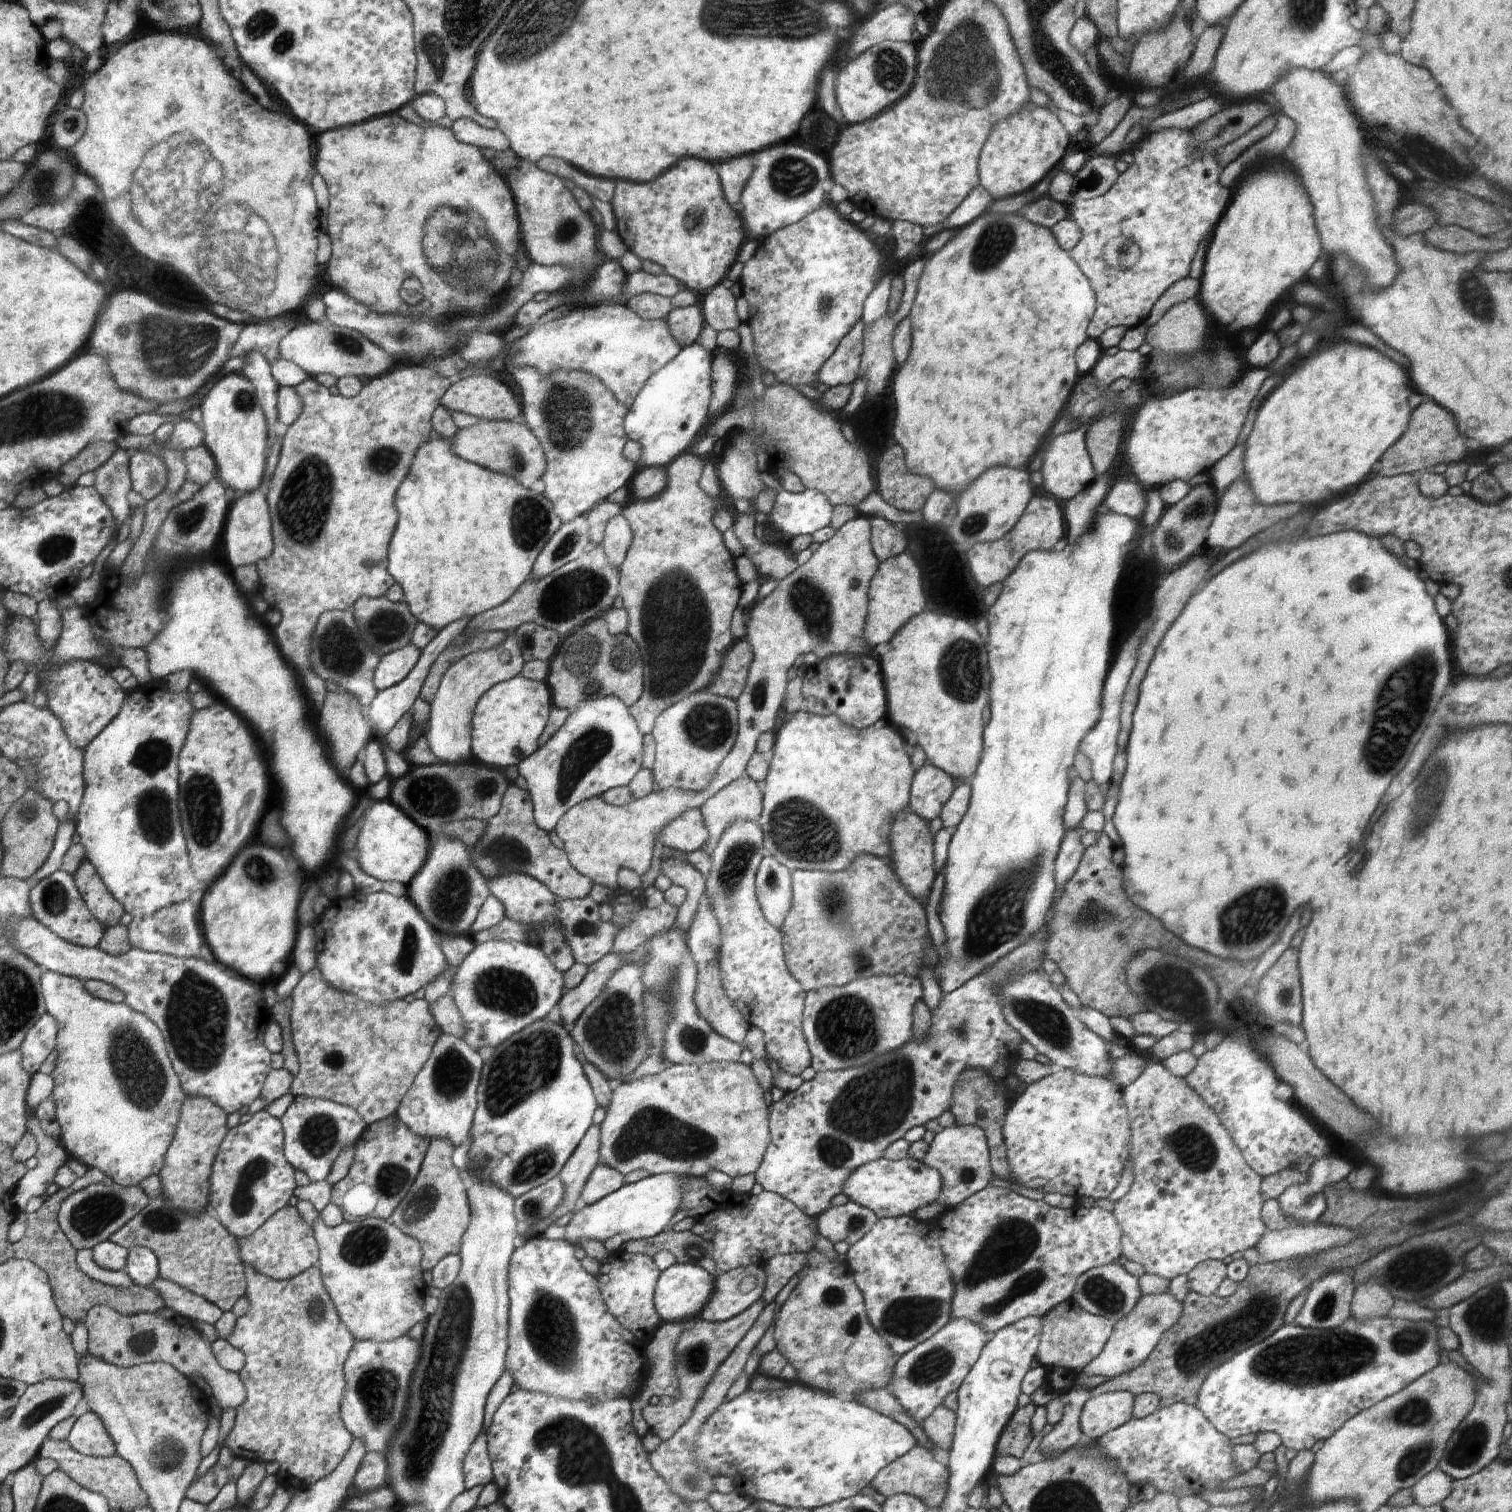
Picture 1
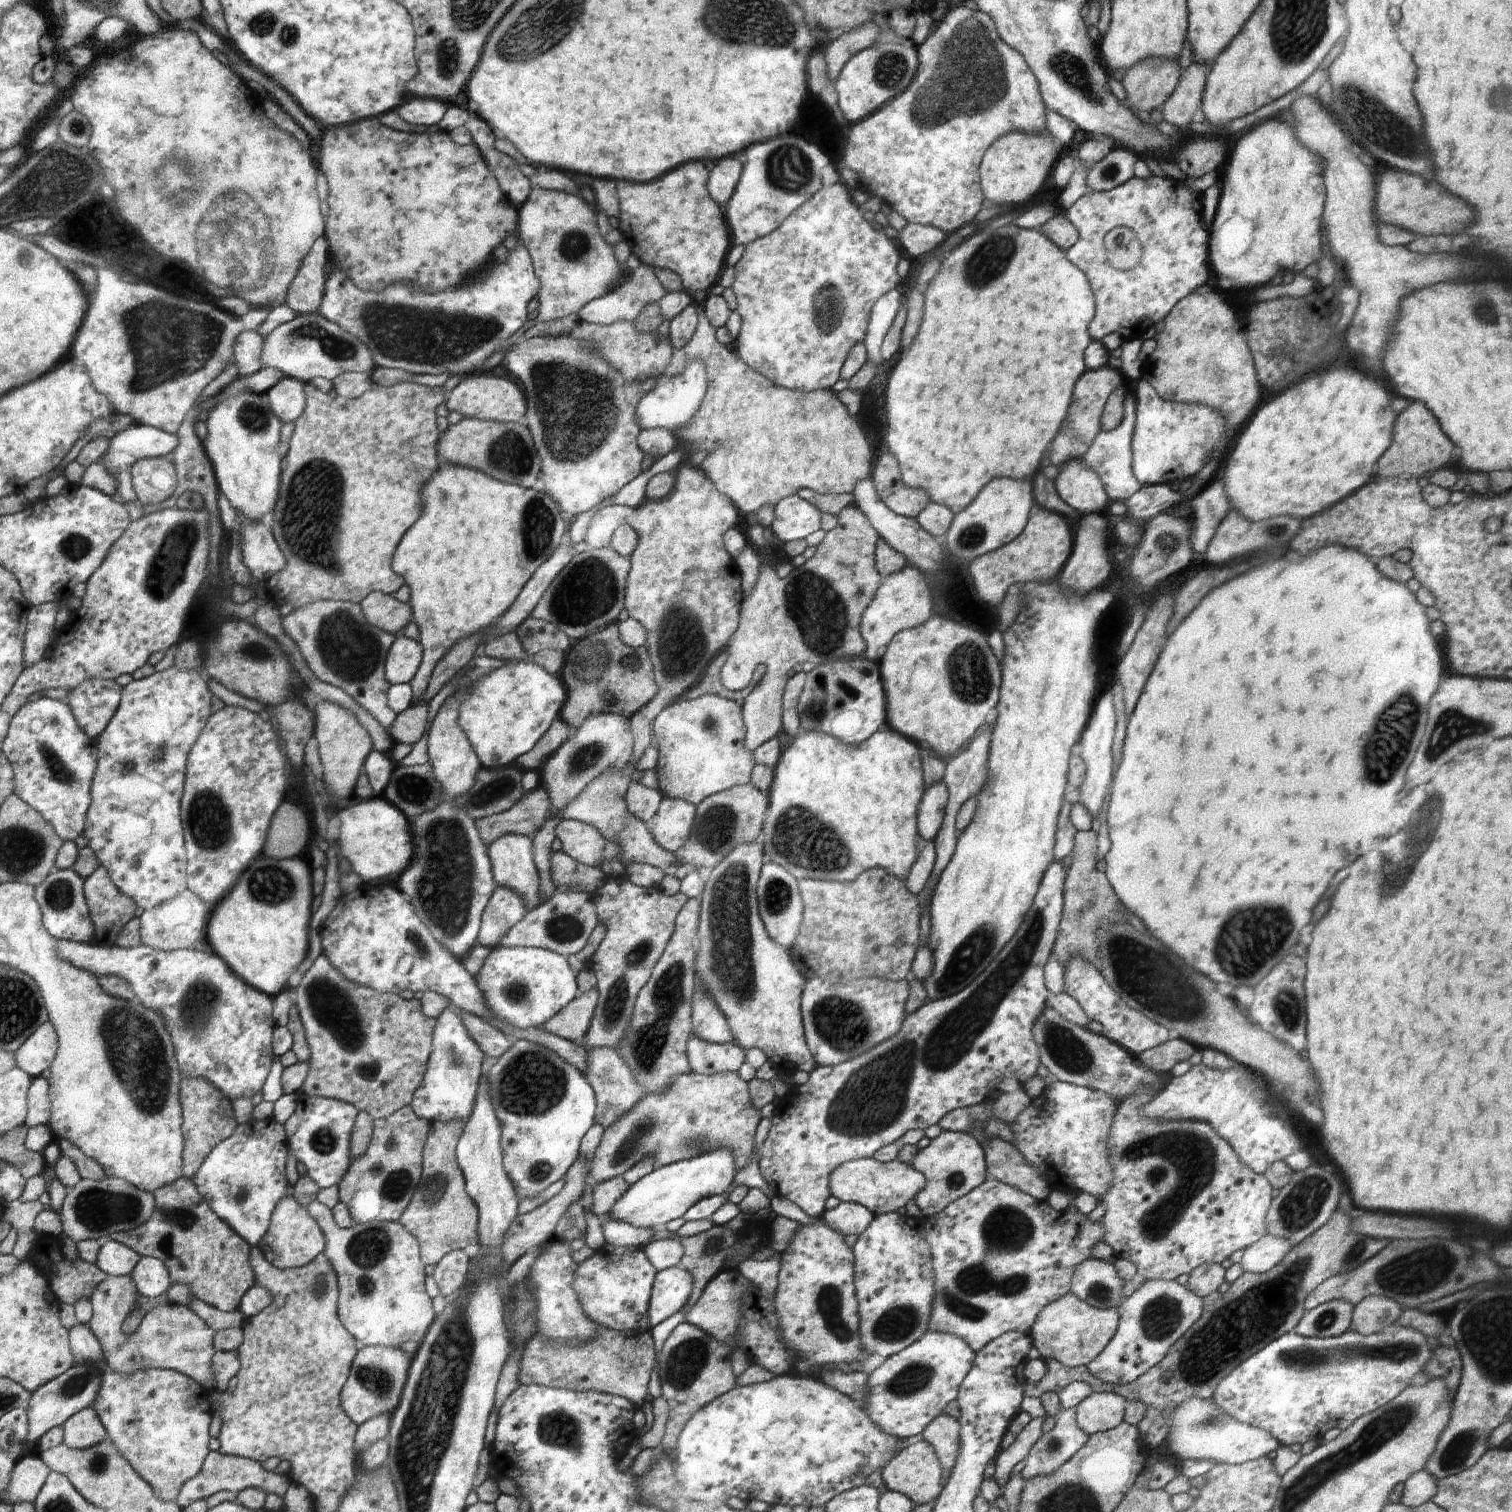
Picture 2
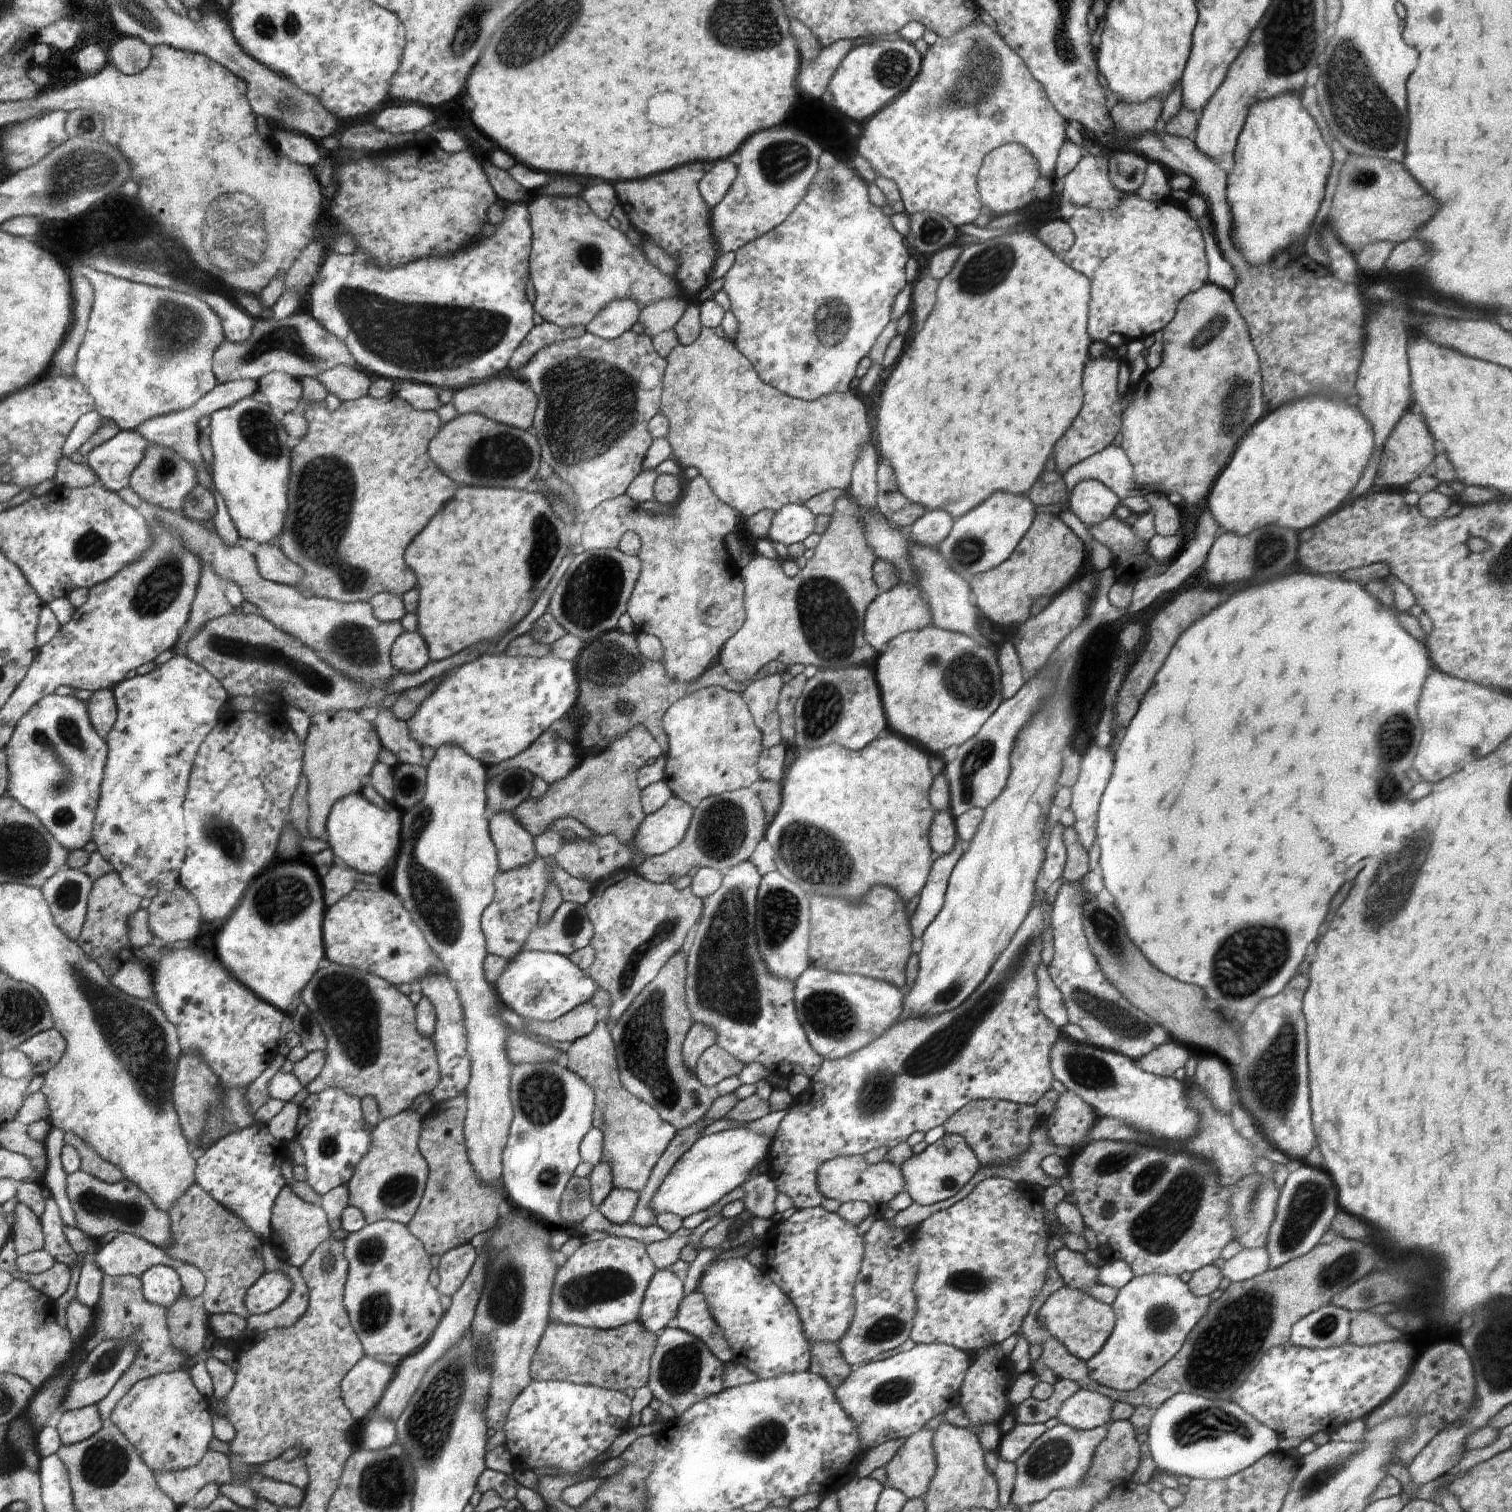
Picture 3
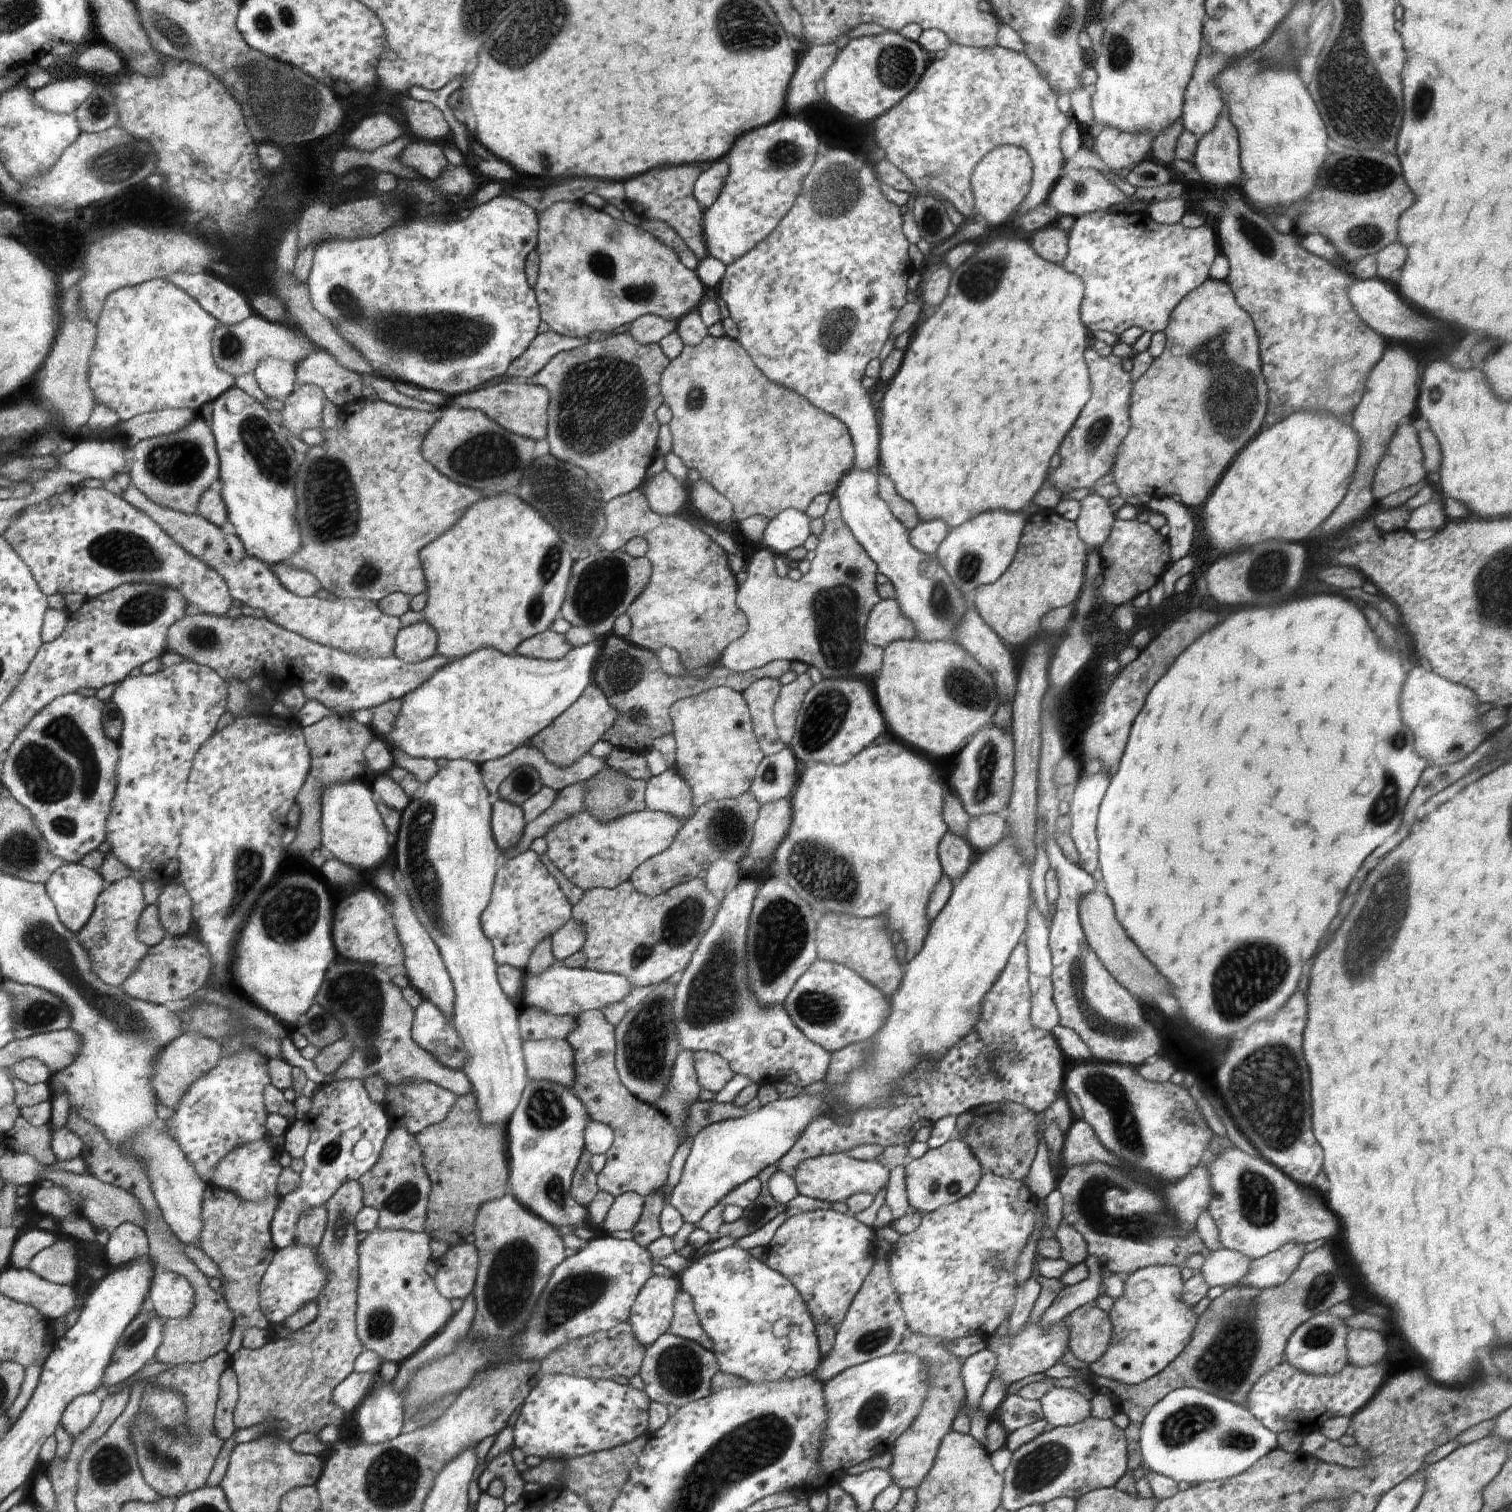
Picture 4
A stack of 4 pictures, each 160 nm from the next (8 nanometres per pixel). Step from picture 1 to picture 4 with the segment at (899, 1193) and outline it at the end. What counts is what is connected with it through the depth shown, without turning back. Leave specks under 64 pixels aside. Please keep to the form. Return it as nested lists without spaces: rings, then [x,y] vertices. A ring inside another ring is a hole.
[[[832,1153],[802,1161],[793,1179],[799,1194],[833,1203],[844,1202],[856,1193],[868,1193],[875,1198],[876,1194],[889,1183],[889,1172],[889,1169],[876,1160],[861,1161],[846,1153]]]

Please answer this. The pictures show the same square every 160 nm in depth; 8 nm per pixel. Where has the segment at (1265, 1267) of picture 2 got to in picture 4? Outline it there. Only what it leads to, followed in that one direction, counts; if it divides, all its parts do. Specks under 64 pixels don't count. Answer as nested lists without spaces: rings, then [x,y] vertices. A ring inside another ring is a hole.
[[[1232,1249],[1205,1251],[1201,1272],[1210,1287],[1231,1287],[1251,1271],[1253,1259]]]

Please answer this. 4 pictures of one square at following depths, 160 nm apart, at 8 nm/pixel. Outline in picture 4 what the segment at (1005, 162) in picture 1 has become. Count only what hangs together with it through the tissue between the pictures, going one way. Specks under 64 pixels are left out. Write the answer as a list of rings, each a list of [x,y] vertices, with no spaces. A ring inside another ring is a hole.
[[[1012,144],[997,146],[978,162],[972,173],[971,187],[976,198],[976,212],[984,216],[988,228],[1011,221],[1030,190],[1032,175],[1033,160],[1030,155],[1022,147]]]

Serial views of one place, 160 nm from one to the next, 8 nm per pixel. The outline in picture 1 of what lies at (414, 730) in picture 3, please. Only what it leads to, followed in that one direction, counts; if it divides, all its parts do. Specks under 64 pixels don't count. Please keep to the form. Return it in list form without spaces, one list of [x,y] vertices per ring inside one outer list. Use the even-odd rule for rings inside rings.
[[[518,675],[494,685],[477,702],[476,715],[473,717],[473,749],[476,758],[488,766],[503,769],[520,765],[525,758],[532,756],[540,748],[540,736],[549,722],[553,706],[552,694],[545,681],[534,681]]]

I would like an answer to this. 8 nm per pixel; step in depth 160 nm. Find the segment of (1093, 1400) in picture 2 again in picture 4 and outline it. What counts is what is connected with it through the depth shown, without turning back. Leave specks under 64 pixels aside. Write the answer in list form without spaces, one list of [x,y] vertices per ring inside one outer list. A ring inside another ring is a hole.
[[[1052,1388],[1040,1399],[1043,1418],[1052,1426],[1072,1426],[1091,1416],[1091,1402],[1077,1389]]]

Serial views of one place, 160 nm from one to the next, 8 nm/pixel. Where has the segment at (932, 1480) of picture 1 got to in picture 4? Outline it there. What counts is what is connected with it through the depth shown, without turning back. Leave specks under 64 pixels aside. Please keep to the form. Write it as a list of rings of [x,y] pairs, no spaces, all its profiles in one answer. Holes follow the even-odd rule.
[[[910,1333],[902,1339],[898,1350],[896,1350],[896,1352],[915,1354],[935,1368],[935,1379],[925,1396],[918,1416],[914,1419],[913,1424],[897,1438],[892,1450],[893,1463],[888,1471],[891,1474],[892,1482],[902,1490],[916,1489],[926,1478],[937,1455],[937,1448],[942,1438],[949,1433],[952,1421],[958,1414],[957,1410],[966,1396],[961,1377],[963,1359],[948,1353],[946,1348],[942,1348],[945,1344],[946,1342],[941,1339]]]

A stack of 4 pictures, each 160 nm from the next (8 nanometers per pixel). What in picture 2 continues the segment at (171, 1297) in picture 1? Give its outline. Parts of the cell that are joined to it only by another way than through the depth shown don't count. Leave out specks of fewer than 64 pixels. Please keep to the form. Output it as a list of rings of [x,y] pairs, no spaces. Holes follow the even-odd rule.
[[[192,1297],[186,1307],[190,1308],[197,1317],[200,1317],[215,1332],[224,1330],[224,1328],[238,1328],[238,1326],[242,1328],[248,1319],[239,1309],[223,1311],[196,1297]]]

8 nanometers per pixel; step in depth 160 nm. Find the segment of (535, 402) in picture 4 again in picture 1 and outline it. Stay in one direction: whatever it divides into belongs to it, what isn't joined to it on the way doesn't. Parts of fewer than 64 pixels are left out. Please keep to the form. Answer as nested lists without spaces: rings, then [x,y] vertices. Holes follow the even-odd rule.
[[[476,374],[463,378],[461,381],[451,384],[442,398],[442,406],[449,412],[466,412],[480,419],[489,421],[512,421],[517,422],[520,418],[520,408],[512,396],[512,392],[496,378],[488,374]]]

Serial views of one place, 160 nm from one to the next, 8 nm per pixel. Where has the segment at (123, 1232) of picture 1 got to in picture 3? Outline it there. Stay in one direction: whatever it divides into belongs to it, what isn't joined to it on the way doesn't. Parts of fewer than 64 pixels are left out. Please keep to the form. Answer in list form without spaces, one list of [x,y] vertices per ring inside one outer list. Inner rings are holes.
[[[197,1184],[190,1186],[188,1192],[167,1213],[171,1224],[171,1243],[166,1245],[163,1250],[174,1259],[195,1266],[206,1277],[206,1286],[201,1296],[203,1298],[203,1307],[210,1315],[232,1313],[243,1316],[245,1319],[248,1318],[250,1314],[245,1305],[248,1290],[265,1273],[262,1256],[262,1245],[265,1242],[245,1225],[240,1216],[222,1206],[222,1203],[212,1198],[210,1193],[202,1190]]]

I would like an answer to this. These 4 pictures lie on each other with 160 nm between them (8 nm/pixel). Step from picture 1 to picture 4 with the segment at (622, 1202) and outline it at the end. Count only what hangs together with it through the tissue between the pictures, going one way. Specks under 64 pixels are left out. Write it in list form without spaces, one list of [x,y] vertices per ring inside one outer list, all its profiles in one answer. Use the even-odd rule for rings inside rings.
[[[802,1092],[797,1097],[777,1099],[759,1109],[750,1110],[743,1117],[712,1123],[704,1127],[696,1135],[692,1154],[685,1164],[684,1177],[677,1184],[675,1192],[670,1198],[672,1206],[682,1215],[683,1222],[696,1224],[710,1208],[720,1203],[731,1190],[736,1189],[737,1186],[744,1184],[751,1178],[757,1177],[766,1166],[780,1161],[814,1120],[826,1116],[826,1110],[829,1110],[829,1105],[821,1096],[809,1096]]]

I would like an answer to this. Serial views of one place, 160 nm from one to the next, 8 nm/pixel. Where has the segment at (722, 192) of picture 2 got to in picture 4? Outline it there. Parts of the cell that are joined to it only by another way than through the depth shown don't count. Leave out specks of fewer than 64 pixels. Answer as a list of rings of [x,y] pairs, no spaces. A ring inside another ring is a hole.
[[[722,160],[709,164],[706,172],[697,178],[693,194],[703,209],[710,208],[718,200],[728,173],[729,164]]]

